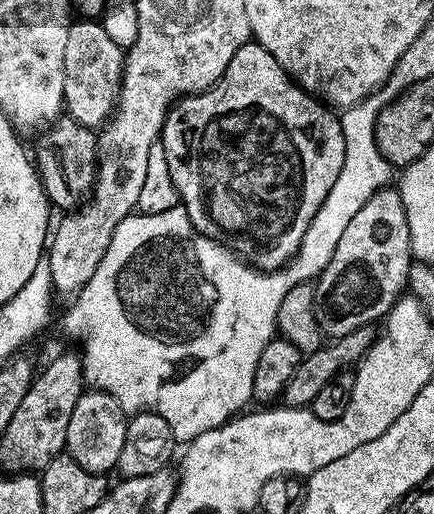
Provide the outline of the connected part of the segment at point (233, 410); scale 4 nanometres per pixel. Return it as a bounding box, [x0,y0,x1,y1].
[66,91,392,443]

